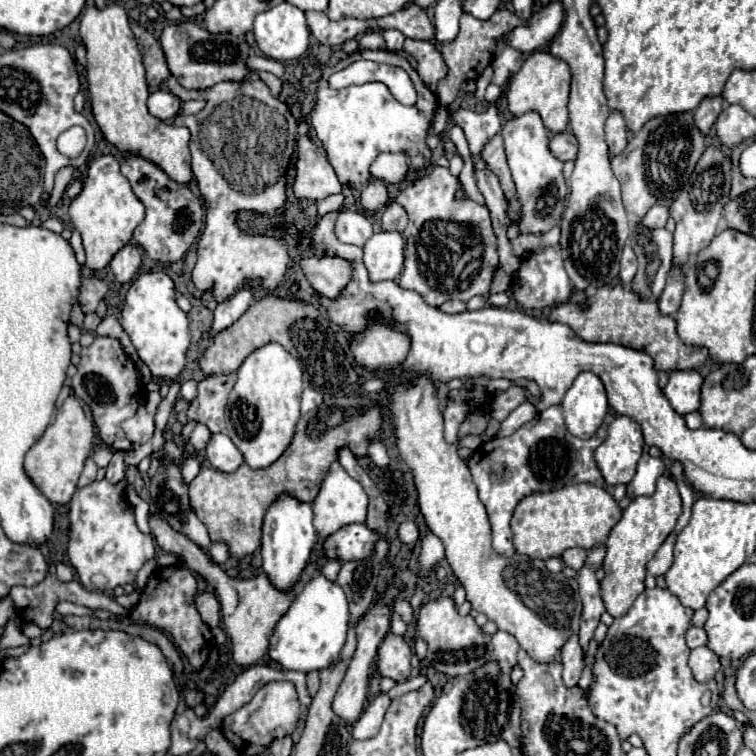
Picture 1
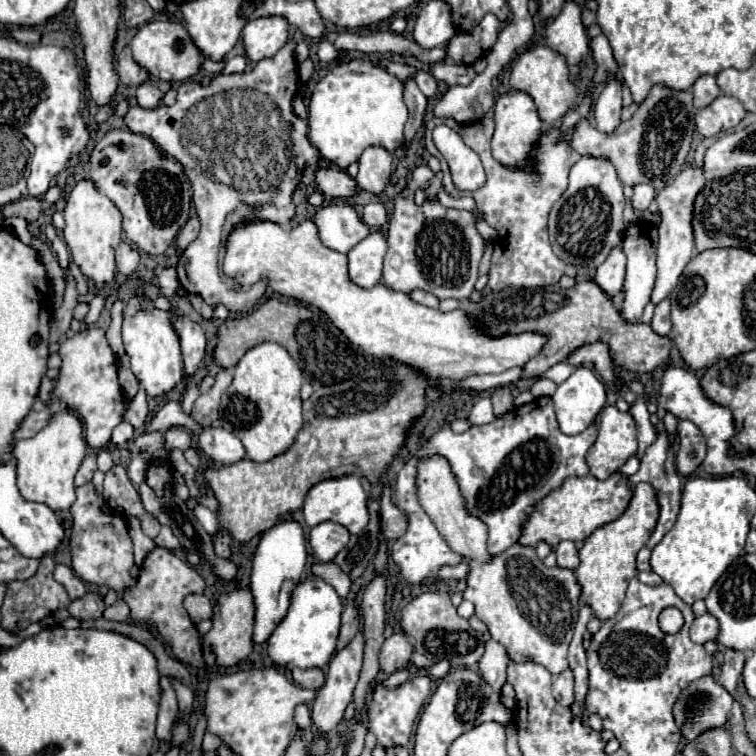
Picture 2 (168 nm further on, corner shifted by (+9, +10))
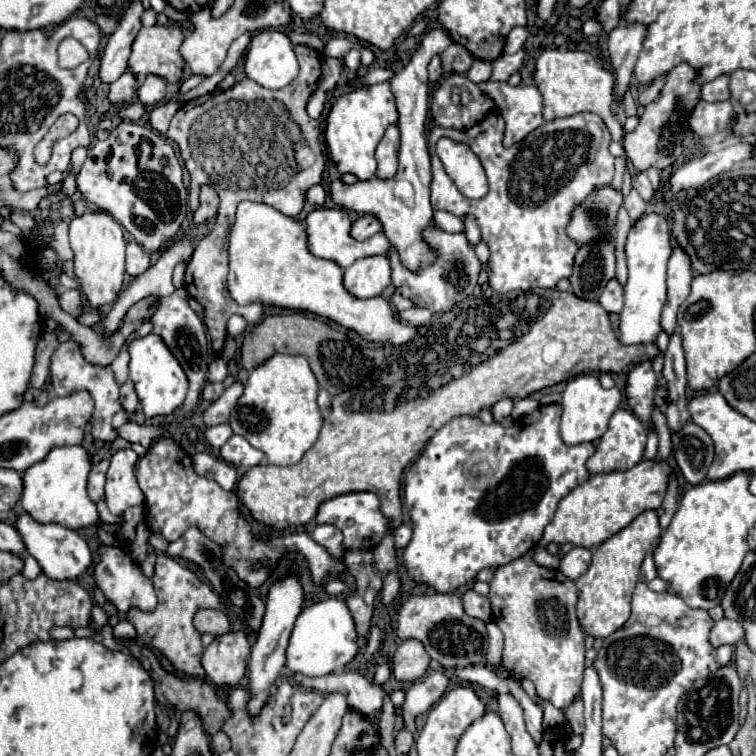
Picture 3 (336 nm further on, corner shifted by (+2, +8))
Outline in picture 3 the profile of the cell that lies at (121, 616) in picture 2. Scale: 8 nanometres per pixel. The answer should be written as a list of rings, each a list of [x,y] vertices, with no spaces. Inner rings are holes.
[[[122,618],[122,620],[114,626],[114,636],[116,636],[116,638],[130,638],[130,640],[134,640],[134,638],[136,638],[136,628],[132,626],[132,622],[128,622],[126,618]]]

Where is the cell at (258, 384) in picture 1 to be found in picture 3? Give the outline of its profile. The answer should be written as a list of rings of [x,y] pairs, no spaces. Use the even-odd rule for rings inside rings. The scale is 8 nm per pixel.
[[[280,352],[272,354],[250,372],[248,382],[244,384],[244,394],[230,412],[228,424],[234,434],[244,436],[254,448],[262,450],[268,464],[296,464],[306,450],[314,446],[322,428],[322,414],[316,404],[316,394],[318,382],[304,356]]]

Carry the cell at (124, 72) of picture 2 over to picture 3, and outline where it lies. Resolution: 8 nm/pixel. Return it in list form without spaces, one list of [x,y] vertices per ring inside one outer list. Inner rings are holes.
[[[126,70],[116,82],[110,84],[110,102],[114,106],[124,104],[124,102],[130,102],[130,100],[134,100],[138,88],[140,88],[138,78],[130,70]]]

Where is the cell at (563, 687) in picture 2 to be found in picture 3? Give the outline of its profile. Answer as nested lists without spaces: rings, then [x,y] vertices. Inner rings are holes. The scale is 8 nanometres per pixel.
[[[576,696],[574,702],[564,710],[564,718],[566,718],[566,726],[568,726],[574,734],[582,734],[582,730],[584,730],[582,696]]]

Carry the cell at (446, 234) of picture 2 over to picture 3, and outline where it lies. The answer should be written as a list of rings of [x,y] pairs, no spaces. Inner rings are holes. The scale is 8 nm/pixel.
[[[430,224],[424,228],[422,232],[424,242],[430,246],[430,250],[436,254],[434,262],[426,268],[420,270],[410,270],[402,264],[400,254],[390,248],[388,258],[392,264],[392,286],[404,296],[414,300],[416,306],[424,306],[430,308],[432,312],[440,314],[450,310],[452,306],[456,306],[458,302],[462,302],[464,298],[468,298],[472,294],[472,290],[478,284],[478,276],[482,272],[482,262],[478,260],[476,252],[474,252],[474,244],[470,244],[464,236],[464,232],[444,232],[440,228],[436,228],[436,224]]]

